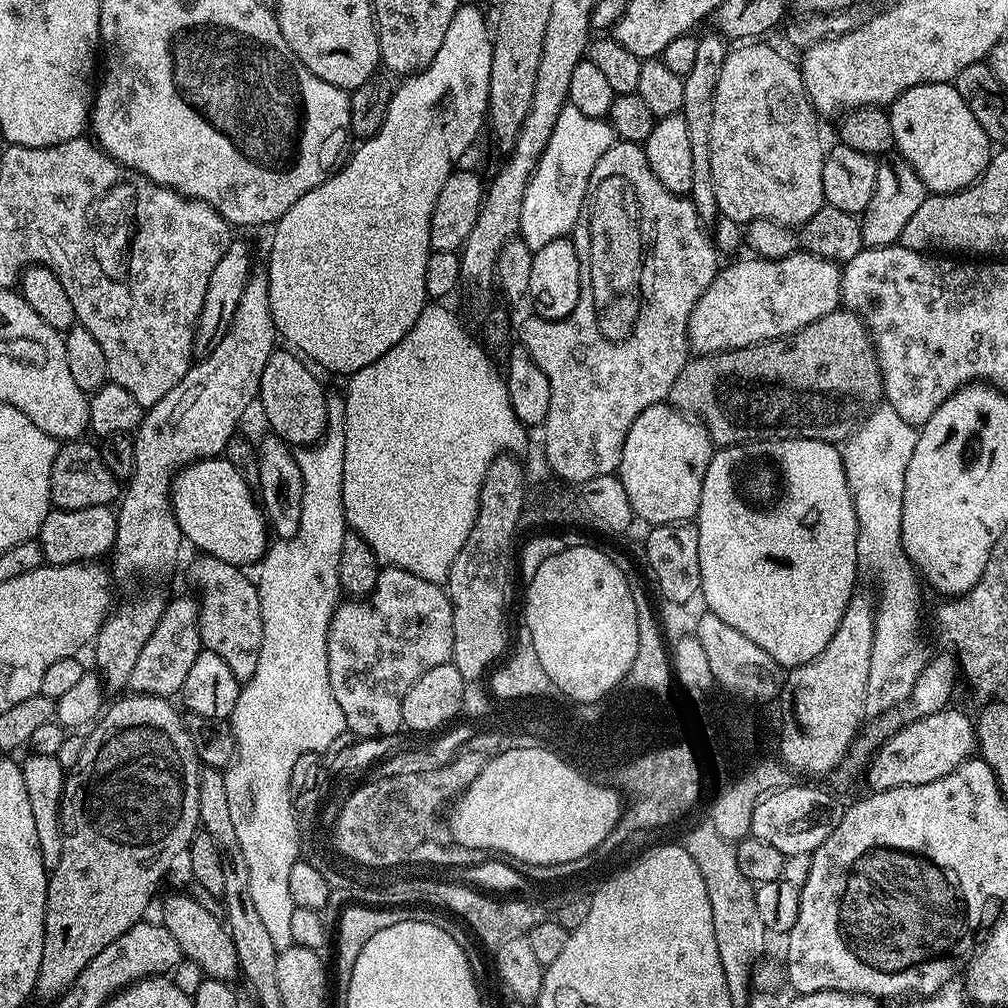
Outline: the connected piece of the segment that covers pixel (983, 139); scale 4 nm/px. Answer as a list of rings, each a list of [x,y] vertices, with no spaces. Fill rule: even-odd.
[[[955,83],[950,84],[919,84],[906,90],[890,105],[888,112],[890,126],[894,126],[894,148],[899,155],[922,178],[925,189],[929,193],[957,192],[969,188],[976,183],[986,170],[994,151],[993,141],[988,139],[986,130],[974,118],[967,100],[958,94]]]

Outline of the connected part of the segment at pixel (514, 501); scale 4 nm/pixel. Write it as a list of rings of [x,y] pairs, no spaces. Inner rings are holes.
[[[505,454],[490,466],[480,491],[474,526],[462,550],[458,550],[458,558],[454,558],[446,581],[448,598],[452,601],[454,630],[450,663],[466,682],[478,679],[484,671],[487,673],[505,655],[510,644],[508,607],[512,604],[512,591],[518,581],[516,527],[521,527],[526,499],[524,468],[516,459],[515,455]]]

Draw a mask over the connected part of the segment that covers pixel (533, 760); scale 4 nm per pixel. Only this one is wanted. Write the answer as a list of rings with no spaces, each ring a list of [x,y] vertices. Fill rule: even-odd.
[[[516,749],[506,750],[505,753],[498,753],[491,757],[485,763],[484,769],[470,782],[470,786],[461,791],[451,805],[452,813],[448,816],[448,824],[452,827],[451,838],[457,845],[466,848],[475,848],[483,853],[498,852],[498,854],[510,855],[511,858],[518,858],[528,863],[536,864],[560,864],[572,863],[575,860],[582,859],[584,856],[592,856],[606,841],[607,836],[615,830],[615,826],[621,820],[622,802],[620,796],[616,793],[615,787],[600,783],[591,776],[585,774],[579,767],[573,767],[563,760],[558,753],[550,749]]]

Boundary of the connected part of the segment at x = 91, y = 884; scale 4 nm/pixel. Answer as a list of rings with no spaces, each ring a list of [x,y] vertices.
[[[124,694],[117,704],[109,703],[106,711],[95,721],[94,727],[87,733],[84,749],[77,765],[67,769],[64,777],[64,793],[60,799],[60,829],[62,830],[62,858],[58,858],[58,866],[51,869],[48,878],[48,893],[46,894],[46,914],[44,915],[44,941],[42,942],[42,966],[38,966],[35,995],[44,1000],[55,1002],[65,996],[78,974],[114,942],[114,938],[122,938],[130,926],[141,923],[145,919],[144,911],[152,904],[152,895],[156,887],[164,880],[168,867],[176,859],[183,857],[188,846],[200,828],[198,814],[198,782],[202,765],[196,757],[196,747],[192,741],[189,725],[184,725],[180,717],[181,709],[175,708],[171,699],[162,696],[142,696],[139,694]]]

